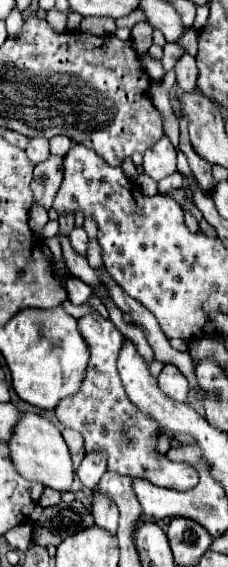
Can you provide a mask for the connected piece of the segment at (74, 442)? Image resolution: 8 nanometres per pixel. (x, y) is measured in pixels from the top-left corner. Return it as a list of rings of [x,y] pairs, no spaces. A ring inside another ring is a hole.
[[[64,429],[62,431],[62,437],[64,441],[68,443],[70,447],[70,453],[72,453],[72,461],[74,461],[74,467],[78,467],[86,455],[84,451],[84,437],[80,437],[80,433],[76,433],[74,429]]]

